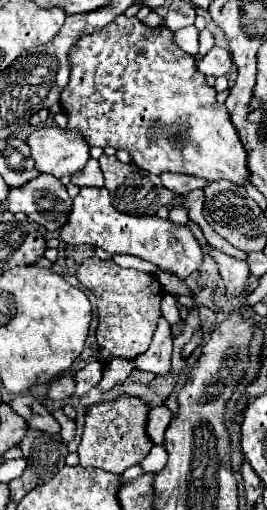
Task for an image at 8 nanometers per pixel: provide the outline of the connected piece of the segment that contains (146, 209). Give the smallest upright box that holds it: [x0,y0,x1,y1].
[99,155,247,261]

